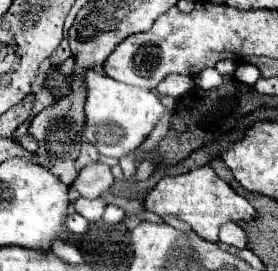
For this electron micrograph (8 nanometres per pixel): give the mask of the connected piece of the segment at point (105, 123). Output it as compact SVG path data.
M88 69L84 73L84 85L86 85L84 137L102 155L120 159L120 157L128 155L130 151L138 149L164 113L164 105L160 103L158 95L154 91L120 83L120 81L108 77L106 73Z

